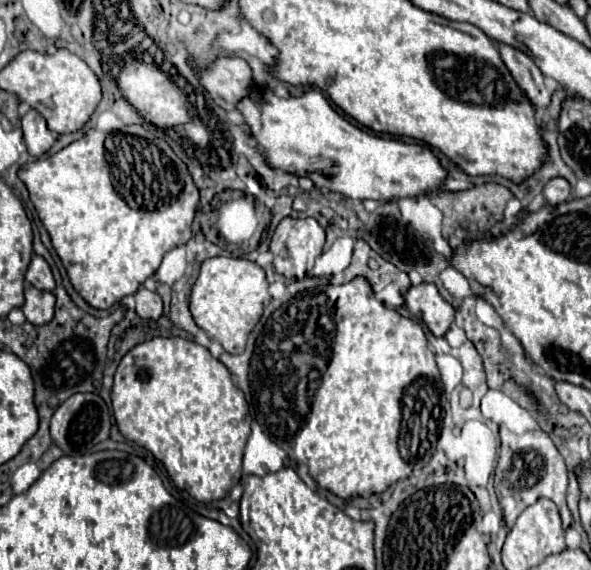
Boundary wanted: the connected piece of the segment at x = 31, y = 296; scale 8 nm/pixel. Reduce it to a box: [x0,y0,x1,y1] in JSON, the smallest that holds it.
[22,286,56,326]

